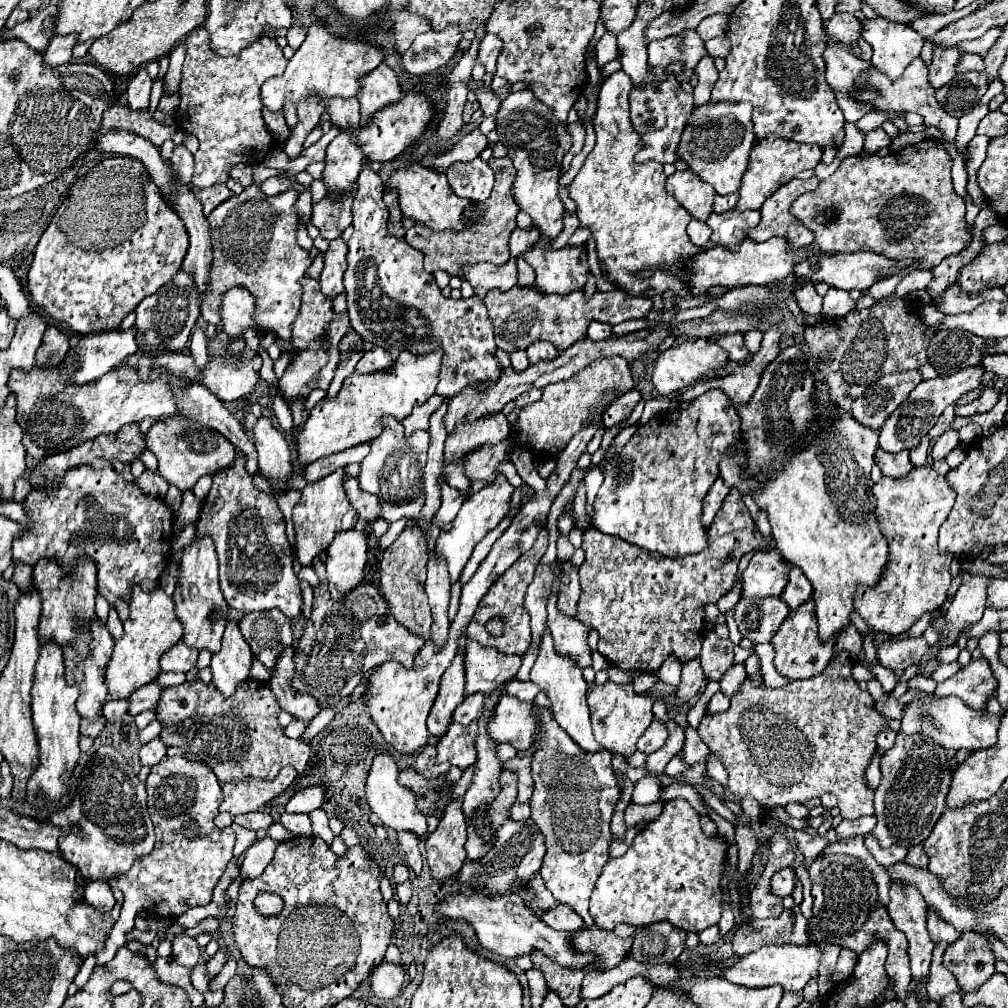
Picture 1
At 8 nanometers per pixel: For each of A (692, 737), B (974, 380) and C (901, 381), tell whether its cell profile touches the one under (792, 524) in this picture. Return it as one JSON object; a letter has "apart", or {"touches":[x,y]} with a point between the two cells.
{"A":"apart","B":{"touches":[878,439]},"C":{"touches":[863,424]}}

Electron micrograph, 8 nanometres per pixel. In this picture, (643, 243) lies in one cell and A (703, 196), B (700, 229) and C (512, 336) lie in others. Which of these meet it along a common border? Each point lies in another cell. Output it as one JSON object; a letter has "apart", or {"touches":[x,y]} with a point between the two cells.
{"A":{"touches":[677,199]},"B":{"touches":[690,238]},"C":{"touches":[628,295]}}

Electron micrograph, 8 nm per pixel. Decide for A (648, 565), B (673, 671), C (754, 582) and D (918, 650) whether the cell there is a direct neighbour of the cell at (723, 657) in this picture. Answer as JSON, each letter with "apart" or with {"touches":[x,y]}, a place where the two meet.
{"A":{"touches":[701,641]},"B":"apart","C":"apart","D":"apart"}

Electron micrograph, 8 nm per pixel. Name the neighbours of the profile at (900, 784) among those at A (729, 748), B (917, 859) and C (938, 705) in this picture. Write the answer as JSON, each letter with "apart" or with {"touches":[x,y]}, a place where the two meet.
{"A":{"touches":[873,804]},"B":{"touches":[914,844]},"C":{"touches":[914,734]}}

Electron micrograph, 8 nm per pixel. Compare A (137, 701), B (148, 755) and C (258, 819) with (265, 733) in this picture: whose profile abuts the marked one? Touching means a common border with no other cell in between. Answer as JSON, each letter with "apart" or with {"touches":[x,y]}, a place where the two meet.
{"A":{"touches":[159,699]},"B":{"touches":[163,741]},"C":"apart"}

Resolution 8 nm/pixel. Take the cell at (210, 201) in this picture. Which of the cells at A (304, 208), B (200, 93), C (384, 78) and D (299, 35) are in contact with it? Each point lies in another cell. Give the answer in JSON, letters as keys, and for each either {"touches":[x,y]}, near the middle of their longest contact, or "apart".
{"A":"apart","B":{"touches":[209,186]},"C":"apart","D":"apart"}

